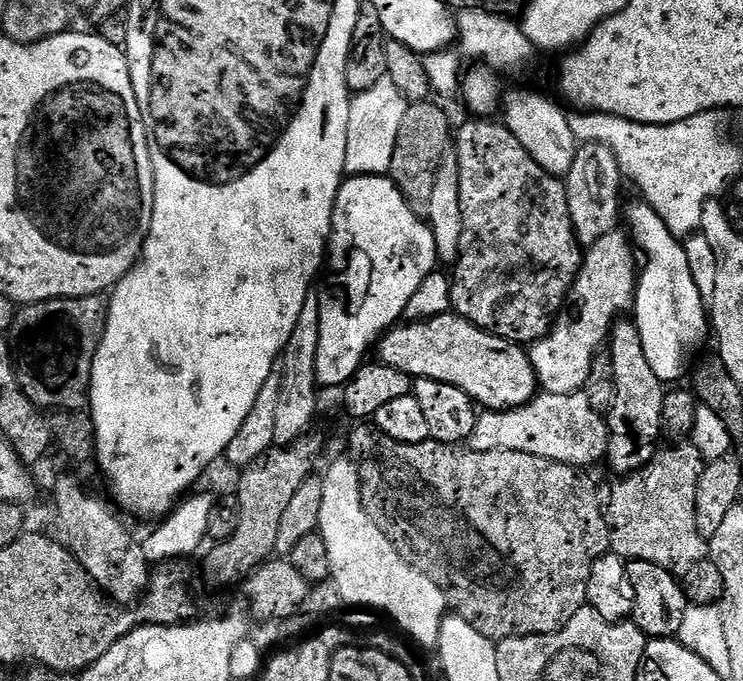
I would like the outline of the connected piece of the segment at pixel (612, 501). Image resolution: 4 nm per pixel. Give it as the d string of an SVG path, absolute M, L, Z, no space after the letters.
M690 442L672 444L668 448L661 447L648 464L636 472L629 472L619 478L612 478L609 484L601 483L600 513L608 527L608 543L611 551L627 562L641 560L654 562L654 566L662 566L684 588L684 596L692 604L719 605L724 597L722 574L718 574L718 566L714 566L712 556L708 552L708 541L698 534L698 518L696 517L696 499L698 498L698 482L705 466L705 458Z

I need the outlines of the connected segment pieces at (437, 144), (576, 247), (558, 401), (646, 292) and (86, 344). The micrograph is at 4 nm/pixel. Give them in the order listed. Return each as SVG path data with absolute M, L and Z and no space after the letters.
M436 102L409 103L398 129L397 141L394 143L390 178L417 214L427 213L430 193L434 190L434 174L440 165L440 157L444 155L450 144L448 116L439 107L441 105Z
M468 118L460 129L454 132L454 151L458 162L458 190L460 191L460 209L462 210L462 242L460 243L460 256L450 272L452 281L452 307L451 311L463 320L469 320L474 326L478 326L483 332L489 332L492 336L501 336L503 340L511 340L514 344L531 346L548 333L558 313L566 303L568 292L576 281L576 275L580 273L580 265L584 262L582 245L576 241L574 226L570 222L570 208L566 202L566 190L563 183L557 177L551 176L526 150L522 150L522 142L510 134L510 130L503 123L492 121L492 118Z
M541 391L533 396L528 404L517 408L508 408L504 412L481 411L476 417L476 425L466 444L474 452L514 450L522 454L534 454L538 458L546 458L559 464L571 464L577 470L588 470L591 464L596 464L599 460L601 463L608 455L608 421L590 406L583 391L570 394L550 394Z
M637 202L637 204L627 205L626 220L628 216L627 231L630 239L637 249L644 256L638 268L636 277L636 302L634 305L634 323L636 329L640 331L642 338L642 350L646 350L646 358L654 370L654 374L662 381L680 382L685 379L694 357L701 351L704 339L710 336L710 312L706 307L706 301L701 298L698 286L694 286L694 274L690 274L690 262L686 262L686 250L684 244L674 233L658 218L655 210L649 204Z
M70 296L25 304L17 311L10 331L11 358L22 390L38 409L79 412L89 407L92 363L108 325L108 304L102 301L100 296Z

